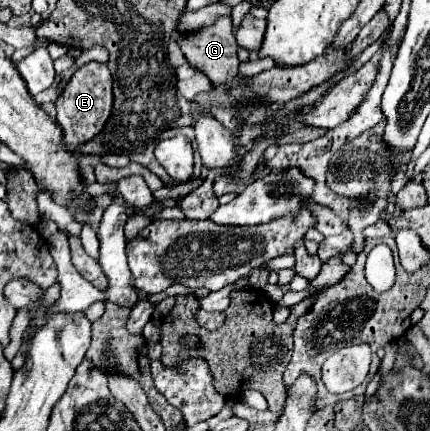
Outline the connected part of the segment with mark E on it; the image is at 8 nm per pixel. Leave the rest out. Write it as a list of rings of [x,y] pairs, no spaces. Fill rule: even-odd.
[[[86,63],[80,67],[70,81],[66,83],[64,91],[56,99],[56,123],[62,129],[64,143],[68,147],[78,147],[98,135],[104,123],[110,117],[112,109],[112,75],[104,63]]]

